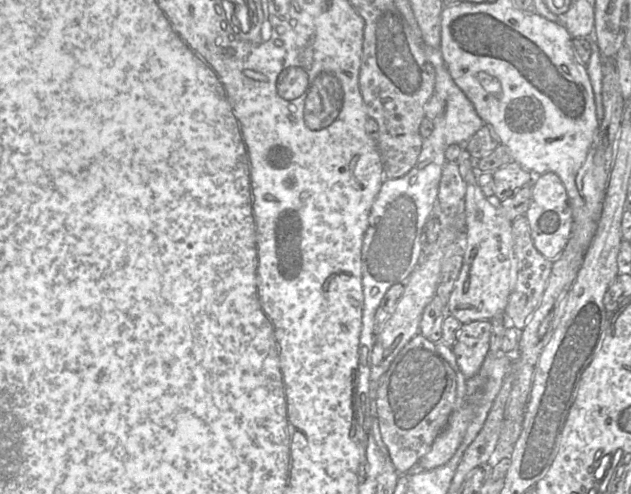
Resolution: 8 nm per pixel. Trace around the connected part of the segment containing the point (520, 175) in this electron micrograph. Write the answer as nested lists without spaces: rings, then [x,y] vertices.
[[[516,161],[493,171],[494,196],[498,200],[511,197],[520,188],[531,184],[536,176]]]

